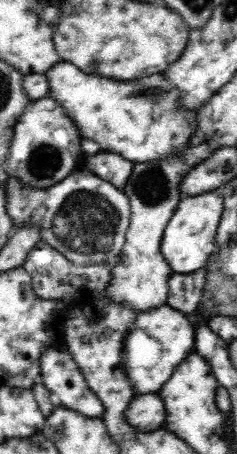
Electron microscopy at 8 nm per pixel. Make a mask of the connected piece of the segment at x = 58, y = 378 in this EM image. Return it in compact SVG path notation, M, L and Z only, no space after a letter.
M62 346L44 352L40 366L42 384L51 391L53 397L62 397L62 403L59 404L65 409L77 411L84 417L100 418L103 414L101 402L85 385L85 379L67 348Z

